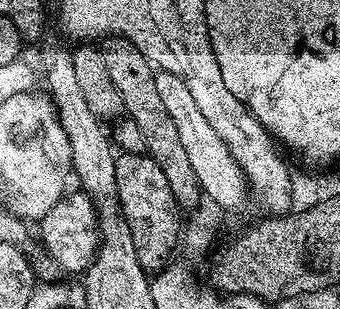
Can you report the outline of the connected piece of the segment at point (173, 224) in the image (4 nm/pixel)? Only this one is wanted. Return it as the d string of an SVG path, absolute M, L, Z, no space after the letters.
M121 151L116 157L116 193L120 199L120 211L134 238L136 257L145 272L156 274L165 267L164 259L172 252L176 239L182 236L182 220L178 215L176 199L170 194L170 186L158 167L158 162L145 153Z

